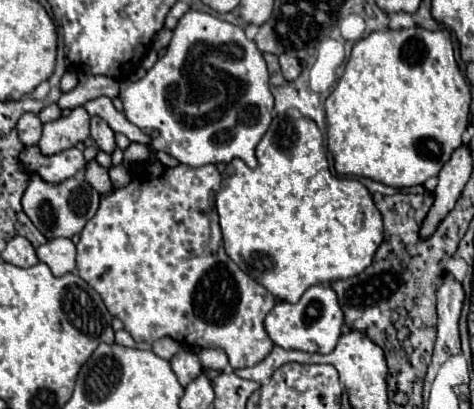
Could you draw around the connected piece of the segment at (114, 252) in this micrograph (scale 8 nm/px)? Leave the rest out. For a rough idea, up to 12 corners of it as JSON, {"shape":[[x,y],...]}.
{"shape":[[214,164],[130,168],[78,274],[136,342],[272,350]]}

